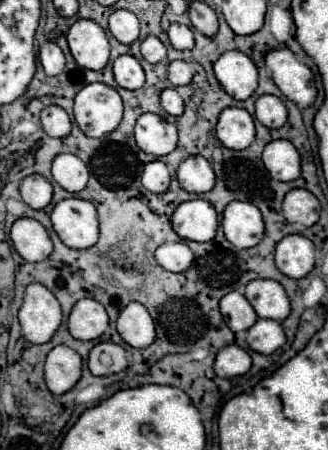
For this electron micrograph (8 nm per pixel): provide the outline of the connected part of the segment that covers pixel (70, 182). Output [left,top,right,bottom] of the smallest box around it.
[52,153,90,193]

